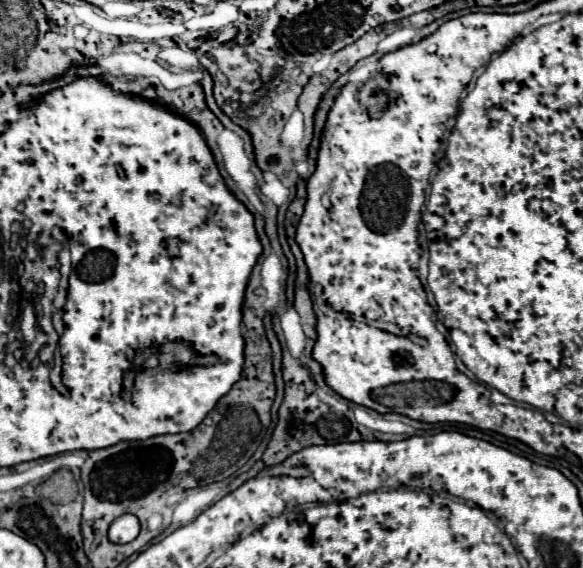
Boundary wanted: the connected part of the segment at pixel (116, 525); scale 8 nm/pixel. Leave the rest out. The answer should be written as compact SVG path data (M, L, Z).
M126 513L114 519L114 523L108 529L108 539L112 543L130 543L138 537L138 533L140 533L140 521L134 515Z

